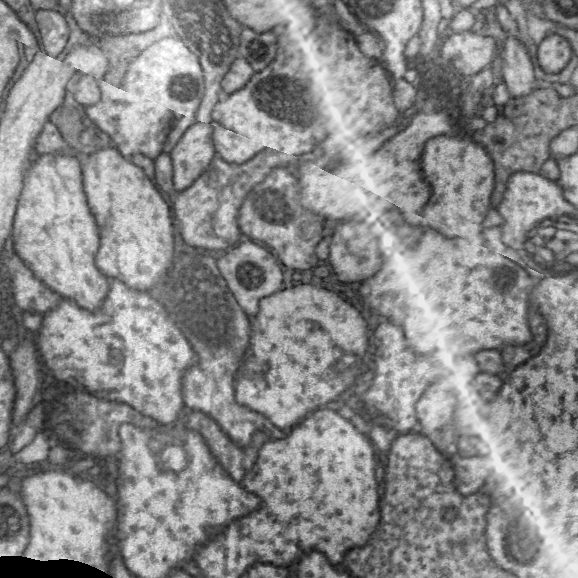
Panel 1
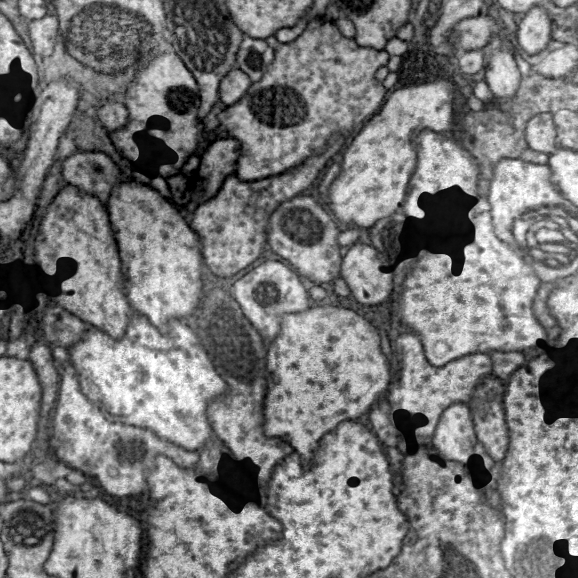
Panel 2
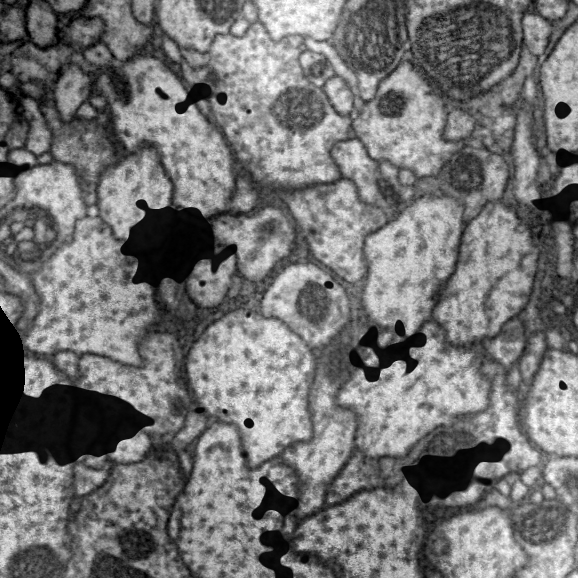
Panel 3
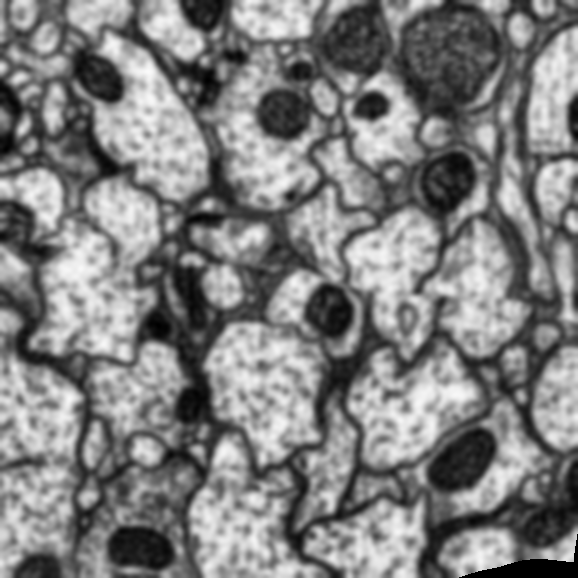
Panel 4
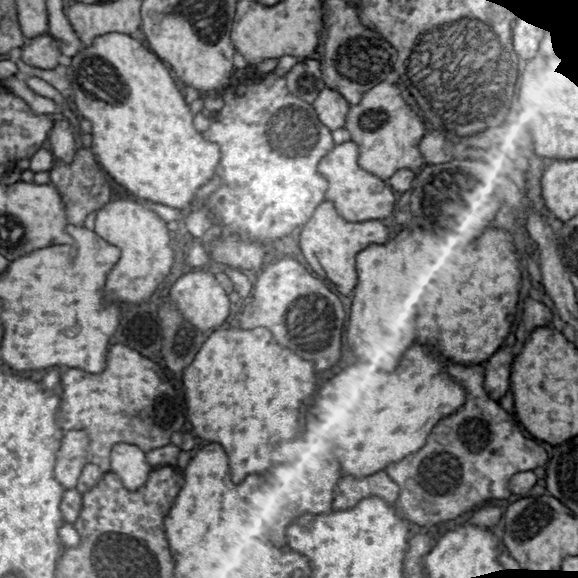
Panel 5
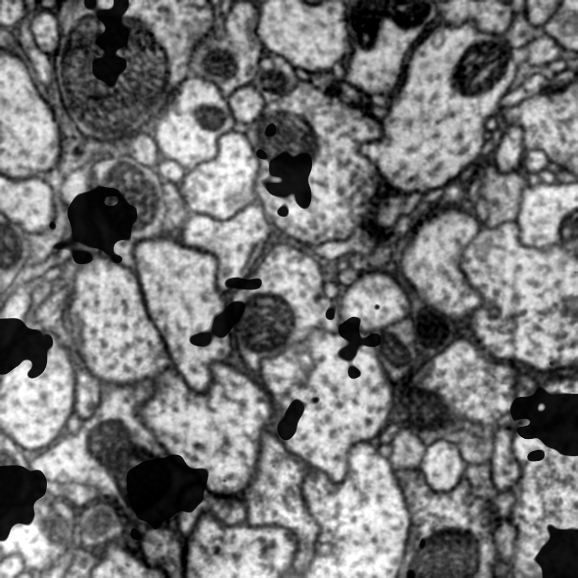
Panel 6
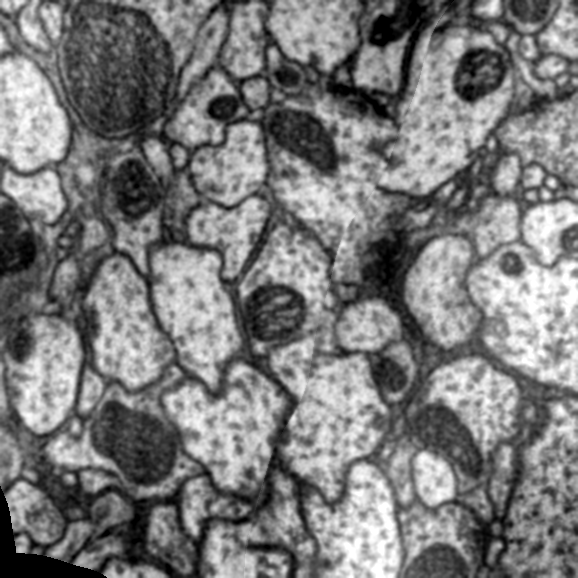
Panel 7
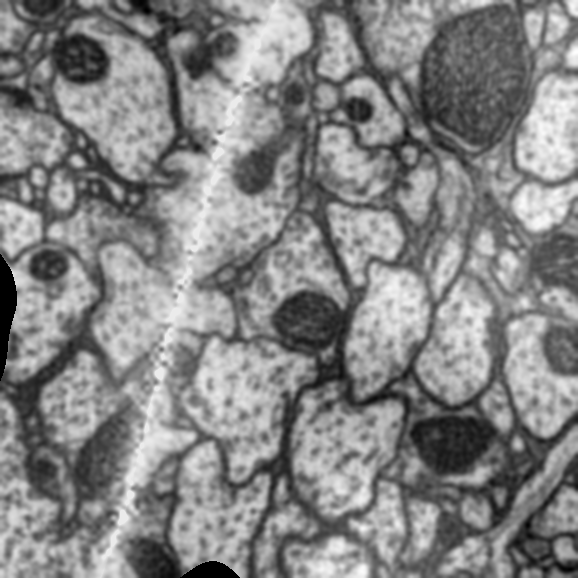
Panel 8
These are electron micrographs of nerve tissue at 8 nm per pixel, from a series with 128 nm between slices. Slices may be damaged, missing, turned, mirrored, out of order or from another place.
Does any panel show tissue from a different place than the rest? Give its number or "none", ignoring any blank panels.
none

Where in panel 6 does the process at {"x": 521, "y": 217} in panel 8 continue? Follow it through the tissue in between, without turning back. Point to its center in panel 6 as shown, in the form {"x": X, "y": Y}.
{"x": 29, "y": 204}

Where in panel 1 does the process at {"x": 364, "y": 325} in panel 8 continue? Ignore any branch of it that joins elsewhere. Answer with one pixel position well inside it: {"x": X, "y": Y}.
{"x": 135, "y": 226}

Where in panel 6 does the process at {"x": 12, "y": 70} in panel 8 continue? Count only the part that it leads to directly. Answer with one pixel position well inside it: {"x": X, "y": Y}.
{"x": 542, "y": 51}

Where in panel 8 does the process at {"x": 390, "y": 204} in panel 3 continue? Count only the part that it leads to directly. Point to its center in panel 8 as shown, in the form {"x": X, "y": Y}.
{"x": 356, "y": 176}

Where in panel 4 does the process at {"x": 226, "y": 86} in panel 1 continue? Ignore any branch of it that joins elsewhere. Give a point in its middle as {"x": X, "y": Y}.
{"x": 326, "y": 99}

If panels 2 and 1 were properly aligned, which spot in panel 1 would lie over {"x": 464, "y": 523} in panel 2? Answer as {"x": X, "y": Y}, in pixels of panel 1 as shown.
{"x": 446, "y": 507}

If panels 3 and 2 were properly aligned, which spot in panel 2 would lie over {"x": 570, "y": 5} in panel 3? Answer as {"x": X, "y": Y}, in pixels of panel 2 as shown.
{"x": 7, "y": 5}

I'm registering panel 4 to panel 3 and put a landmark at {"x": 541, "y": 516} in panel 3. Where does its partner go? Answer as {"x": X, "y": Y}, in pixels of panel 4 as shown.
{"x": 555, "y": 518}

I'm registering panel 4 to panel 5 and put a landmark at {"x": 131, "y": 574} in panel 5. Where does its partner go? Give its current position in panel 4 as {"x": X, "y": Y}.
{"x": 149, "y": 569}

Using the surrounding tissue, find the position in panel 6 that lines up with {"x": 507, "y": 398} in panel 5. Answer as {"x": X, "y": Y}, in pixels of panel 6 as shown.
{"x": 74, "y": 405}

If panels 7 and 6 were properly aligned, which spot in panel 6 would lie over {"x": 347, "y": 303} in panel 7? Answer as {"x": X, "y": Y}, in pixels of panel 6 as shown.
{"x": 352, "y": 290}

